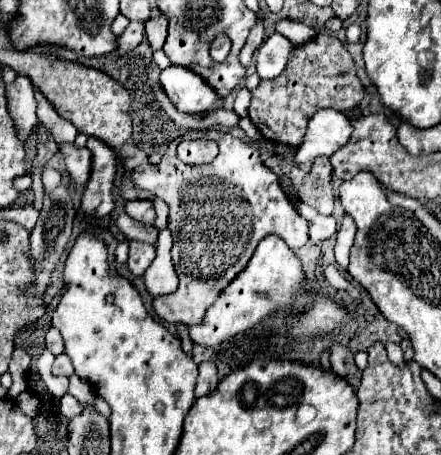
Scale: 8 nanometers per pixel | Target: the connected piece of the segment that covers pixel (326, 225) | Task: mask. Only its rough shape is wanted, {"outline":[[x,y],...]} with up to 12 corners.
{"outline":[[306,204],[296,210],[310,226],[312,242],[322,242],[336,234],[336,220],[322,216]]}

